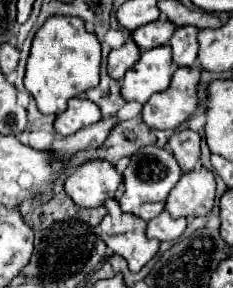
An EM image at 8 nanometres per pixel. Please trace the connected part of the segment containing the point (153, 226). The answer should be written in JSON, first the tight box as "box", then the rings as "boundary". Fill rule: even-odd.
{"box":[146,210,186,240],"boundary":[[[166,210],[160,212],[160,216],[156,216],[154,220],[148,222],[148,230],[146,234],[150,238],[158,238],[158,240],[176,240],[186,228],[186,218],[172,218]]]}

